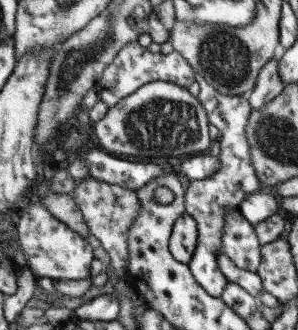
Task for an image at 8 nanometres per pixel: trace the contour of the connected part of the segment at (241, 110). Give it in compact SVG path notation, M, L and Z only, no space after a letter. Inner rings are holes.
M194 72L194 77L199 86L196 99L204 108L208 124L213 124L218 130L217 140L219 144L218 168L211 176L203 180L184 180L184 212L195 221L197 227L197 240L194 251L189 262L186 264L195 282L209 294L218 297L227 284L225 276L218 271L213 252L219 250L221 229L224 221L222 214L227 209L237 209L238 204L245 195L253 191L263 190L263 186L255 176L247 145L245 125L248 119L248 112L252 109L248 105L248 95L241 94L229 96L221 94L212 87L211 83L204 79L203 75Z

